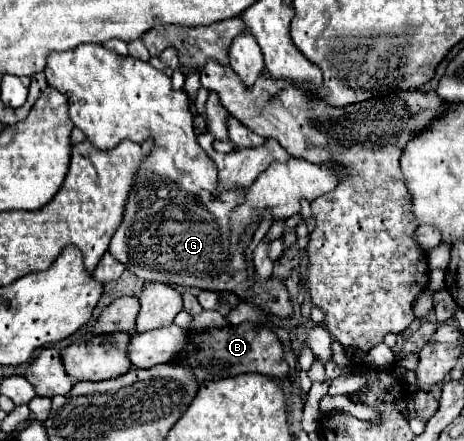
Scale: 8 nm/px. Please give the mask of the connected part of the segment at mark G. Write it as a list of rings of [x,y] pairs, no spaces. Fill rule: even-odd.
[[[101,45],[51,53],[45,75],[51,87],[67,93],[71,121],[97,149],[115,149],[123,139],[153,139],[153,167],[149,173],[139,173],[139,183],[131,187],[123,221],[109,245],[117,261],[145,283],[163,281],[175,287],[229,291],[243,301],[251,297],[265,313],[291,319],[293,305],[283,281],[257,281],[257,275],[253,275],[249,283],[245,249],[259,221],[247,227],[237,247],[229,241],[229,217],[235,205],[245,201],[247,189],[217,189],[217,167],[195,139],[193,113],[185,91],[173,91],[171,79],[149,63],[119,57]],[[137,191],[143,191],[143,199],[135,197]]]

